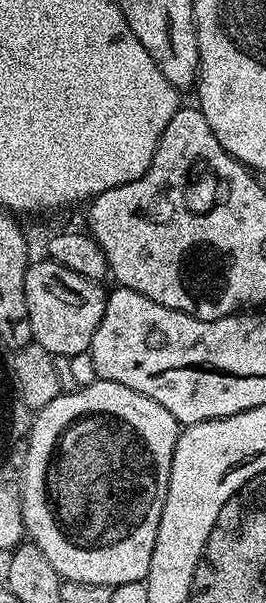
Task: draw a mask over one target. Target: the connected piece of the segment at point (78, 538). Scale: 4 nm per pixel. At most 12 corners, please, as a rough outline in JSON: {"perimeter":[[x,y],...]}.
{"perimeter":[[100,378],[34,412],[23,526],[146,580],[181,424]]}

